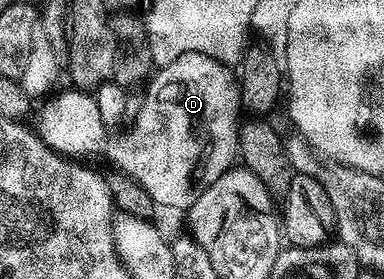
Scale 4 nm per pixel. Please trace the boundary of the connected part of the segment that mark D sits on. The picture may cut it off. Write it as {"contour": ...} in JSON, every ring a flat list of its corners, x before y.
{"contour":[[186,52,178,56,178,60,159,67,151,75,142,108,130,122,129,130,125,134,112,134,105,140,104,154,116,165,115,169,150,192,157,207,187,211,200,193,218,180,218,176,233,169,238,158,236,127,242,118,242,107,237,75,228,70,231,69,225,63,202,52]]}

